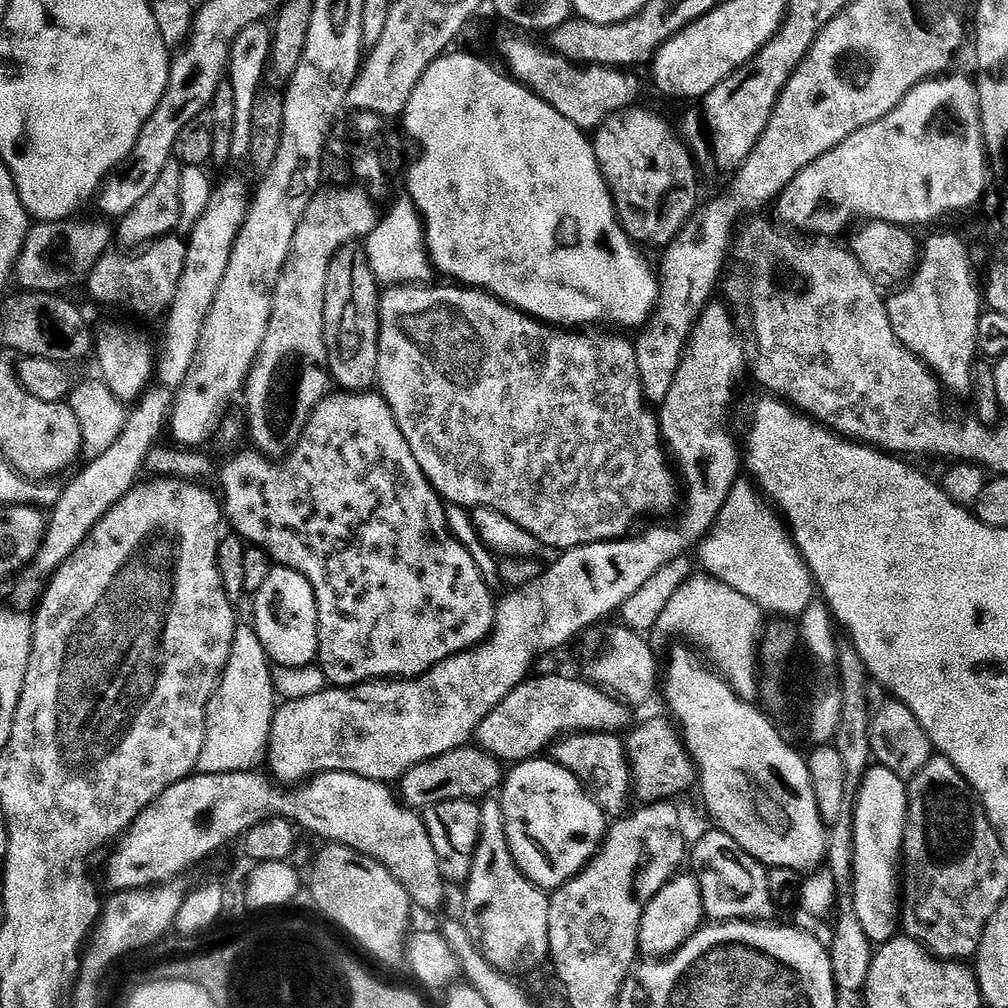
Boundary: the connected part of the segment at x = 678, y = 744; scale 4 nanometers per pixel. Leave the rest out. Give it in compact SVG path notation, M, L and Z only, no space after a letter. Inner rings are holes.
M667 719L644 720L623 737L624 754L630 769L630 784L640 802L664 802L695 785L698 774L687 749ZM633 731L633 732L632 732ZM632 732L632 733L631 733Z

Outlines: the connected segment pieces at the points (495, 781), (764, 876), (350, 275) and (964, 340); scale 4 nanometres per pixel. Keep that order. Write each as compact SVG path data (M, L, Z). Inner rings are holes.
M476 746L455 748L412 767L398 782L398 796L404 806L413 810L423 810L444 801L480 800L501 787L504 777L502 768L501 761L484 749Z
M713 830L713 832L706 833L705 836L698 837L696 845L693 848L691 845L690 848L690 864L691 860L693 866L696 867L694 872L699 879L702 890L704 915L709 921L751 920L764 922L771 917L768 915L774 911L774 905L768 889L768 868L750 854L746 854L746 850L742 850L742 846L738 846L738 842L734 842L734 838L730 838L730 834Z
M349 246L338 250L330 262L330 274L326 274L326 306L324 307L324 341L328 351L328 370L337 389L348 394L364 394L376 384L378 370L377 338L380 329L380 297L376 275L363 247Z
M932 236L924 244L924 249L919 249L918 262L920 258L920 265L916 268L916 273L912 277L907 277L908 285L905 286L901 292L896 292L891 297L887 297L886 303L888 305L888 317L890 318L890 326L894 330L894 334L898 334L898 342L902 342L912 353L914 353L918 359L924 361L933 372L936 373L941 385L945 389L951 390L951 388L967 388L973 387L973 363L977 359L978 353L976 351L976 334L978 332L978 318L982 311L982 292L976 284L972 281L972 264L968 261L968 248L964 245L964 240L960 236Z

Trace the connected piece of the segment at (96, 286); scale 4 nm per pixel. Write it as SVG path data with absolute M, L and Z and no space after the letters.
M179 235L163 236L161 240L154 240L150 244L145 244L136 251L109 250L105 252L94 266L94 270L88 275L86 287L88 292L100 304L105 304L108 308L125 308L128 312L133 312L136 316L141 316L144 320L156 320L167 317L172 309L174 296L178 294L178 286L182 282L182 266L186 266L186 254L188 253L187 243L183 239L179 240Z

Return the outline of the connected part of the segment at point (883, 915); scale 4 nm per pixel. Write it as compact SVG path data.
M879 766L869 767L859 777L860 789L855 789L856 813L850 817L852 826L852 897L873 945L879 946L897 935L902 924L902 880L898 869L904 851L904 823L908 817L908 790L905 781L890 770Z

